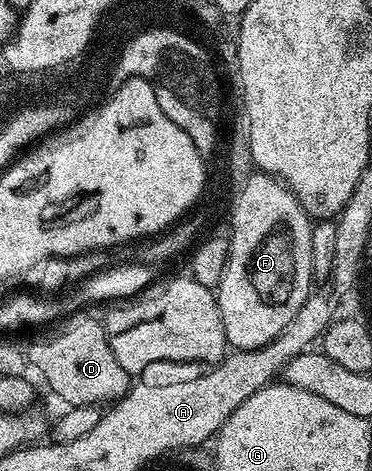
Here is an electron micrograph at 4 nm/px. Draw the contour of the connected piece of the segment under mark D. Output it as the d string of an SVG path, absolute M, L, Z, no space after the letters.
M88 312L77 313L72 320L61 334L54 335L49 342L40 338L26 346L29 367L37 370L44 377L45 384L68 406L115 403L128 393L130 376L126 368L118 364L110 348L103 321L99 317L91 318Z

